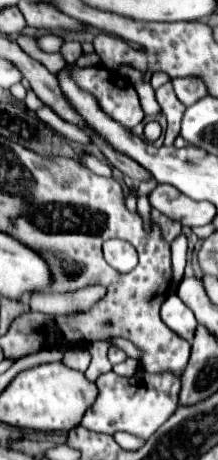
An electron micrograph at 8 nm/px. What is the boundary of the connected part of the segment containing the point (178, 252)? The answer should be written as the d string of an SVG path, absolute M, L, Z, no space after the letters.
M183 232L171 242L171 264L173 264L173 282L179 282L183 278L187 264L187 238Z

